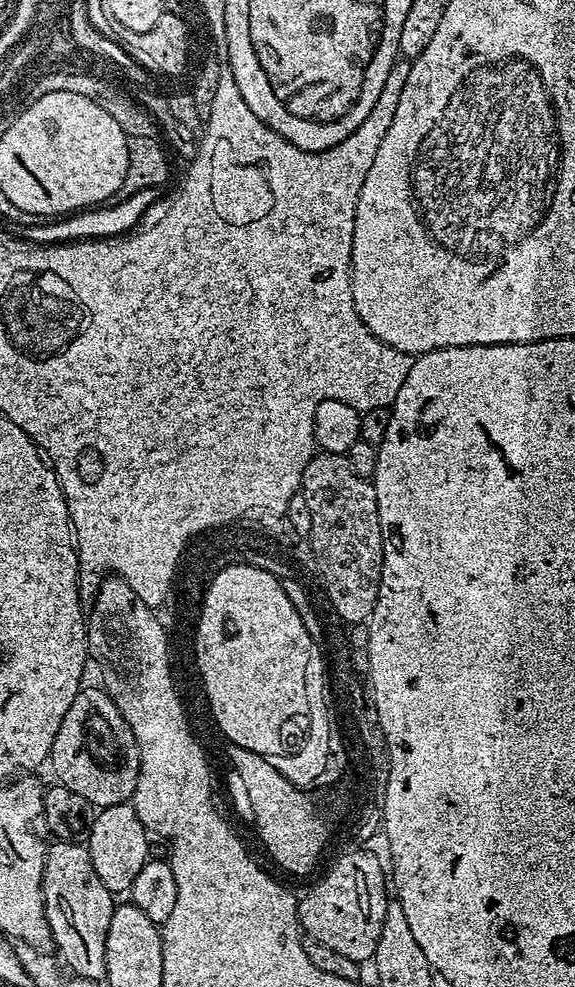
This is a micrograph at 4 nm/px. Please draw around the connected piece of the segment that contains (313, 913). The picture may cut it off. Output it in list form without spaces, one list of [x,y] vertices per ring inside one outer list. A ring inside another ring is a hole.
[[[346,850],[343,860],[330,866],[330,873],[331,876],[315,892],[299,897],[301,929],[322,946],[328,946],[352,960],[371,961],[376,955],[378,938],[382,938],[382,922],[390,902],[385,865],[384,868],[380,865],[375,851],[369,855],[353,855]]]

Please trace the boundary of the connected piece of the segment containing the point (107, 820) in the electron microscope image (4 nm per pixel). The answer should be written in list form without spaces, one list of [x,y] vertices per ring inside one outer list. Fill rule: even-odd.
[[[131,803],[101,808],[92,817],[92,827],[86,833],[86,847],[94,871],[102,878],[102,886],[114,894],[131,893],[138,870],[150,859],[148,852],[150,833],[132,809]]]

